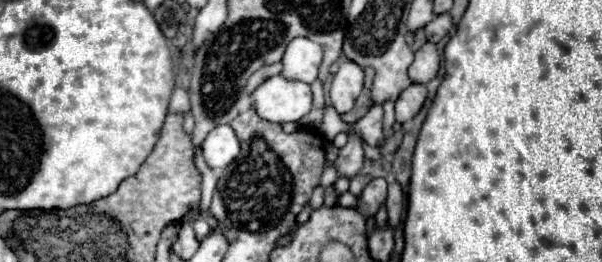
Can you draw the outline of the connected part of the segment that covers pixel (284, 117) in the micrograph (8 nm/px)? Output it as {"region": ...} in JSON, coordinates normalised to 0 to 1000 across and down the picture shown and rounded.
{"region":[[[460,282],[444,298],[427,344],[417,351],[420,420],[460,473],[497,466],[517,420],[517,336],[497,305],[477,305]]]}

